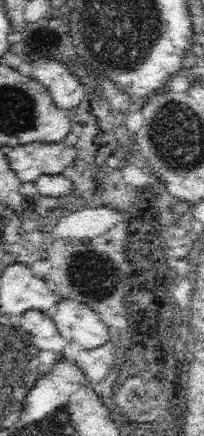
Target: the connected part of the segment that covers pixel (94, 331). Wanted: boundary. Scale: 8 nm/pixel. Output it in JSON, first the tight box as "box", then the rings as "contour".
{"box":[53,298,110,349],"contour":[[[61,298],[56,303],[57,311],[53,320],[62,337],[68,342],[76,341],[83,349],[96,349],[110,340],[109,329],[103,319],[91,307],[75,299]]]}

